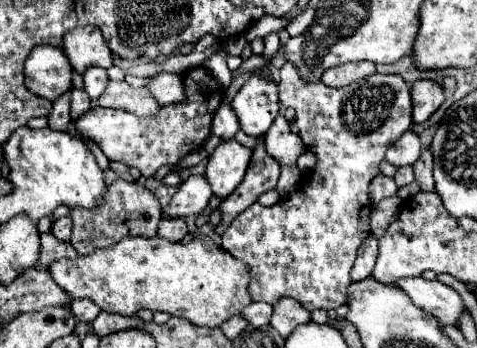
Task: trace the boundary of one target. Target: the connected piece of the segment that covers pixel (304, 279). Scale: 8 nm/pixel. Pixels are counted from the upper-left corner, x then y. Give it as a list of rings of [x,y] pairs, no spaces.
[[[285,63],[281,67],[279,87],[283,107],[293,107],[297,111],[299,135],[305,147],[315,153],[317,167],[301,179],[299,189],[289,199],[279,201],[271,207],[253,203],[243,213],[239,213],[225,229],[221,247],[233,257],[247,263],[251,273],[247,291],[253,301],[275,303],[281,297],[293,297],[307,311],[337,309],[339,305],[347,305],[347,289],[353,283],[351,267],[357,257],[359,245],[369,235],[369,181],[379,173],[379,163],[383,161],[387,147],[395,143],[407,129],[411,129],[413,123],[409,87],[401,75],[373,73],[347,87],[331,89],[321,81],[305,83],[305,79],[291,63]]]

